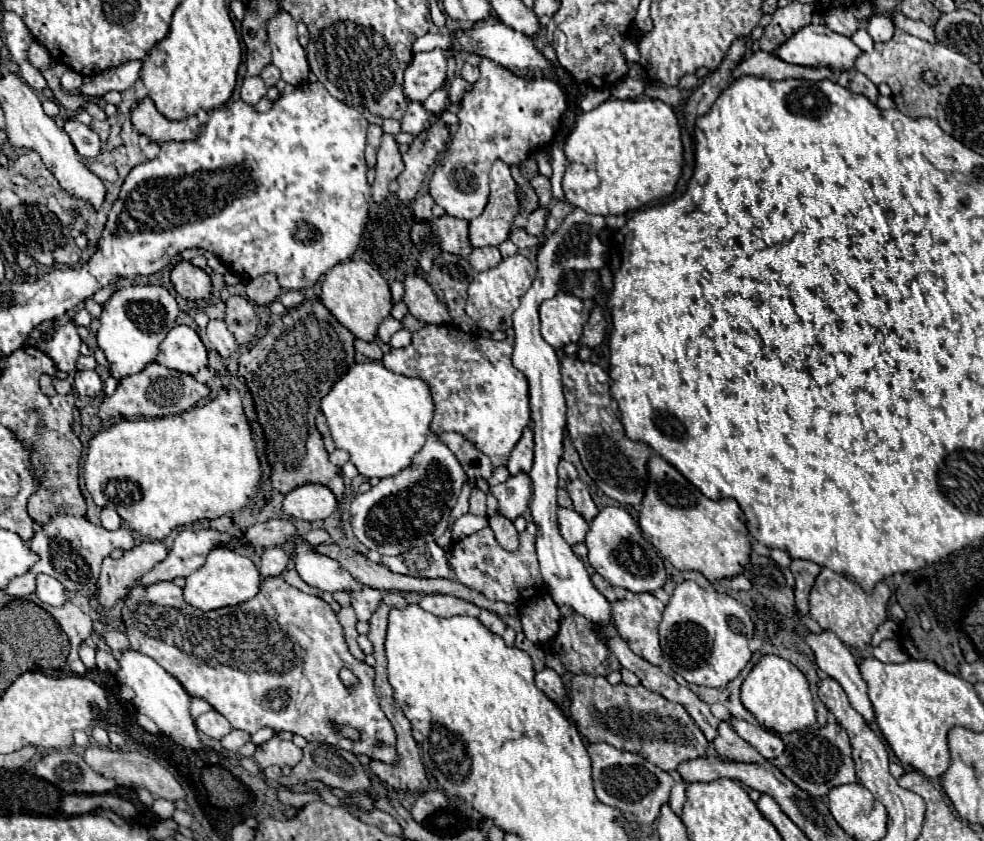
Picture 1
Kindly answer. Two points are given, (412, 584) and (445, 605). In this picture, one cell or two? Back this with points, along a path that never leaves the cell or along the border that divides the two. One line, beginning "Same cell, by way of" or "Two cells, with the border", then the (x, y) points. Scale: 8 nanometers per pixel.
Two cells, with the border (420, 597), (431, 593), (457, 595), (458, 598), (465, 599), (465, 601), (474, 603), (476, 606), (481, 607), (481, 609)

